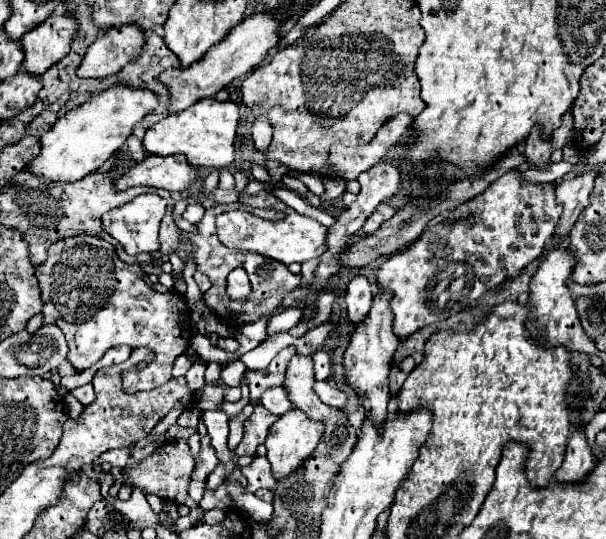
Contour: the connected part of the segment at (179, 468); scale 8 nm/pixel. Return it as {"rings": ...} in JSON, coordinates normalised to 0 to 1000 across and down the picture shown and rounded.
{"rings":[[[292,814],[292,818],[276,818],[269,826],[262,826],[246,848],[239,848],[236,855],[229,855],[219,866],[206,866],[200,870],[203,889],[210,889],[216,896],[219,907],[229,907],[236,918],[259,918],[269,929],[292,929],[292,933],[309,933],[312,941],[322,941],[325,933],[309,918],[309,904],[312,904],[312,885],[318,878],[322,855],[315,848],[309,814]]]}

